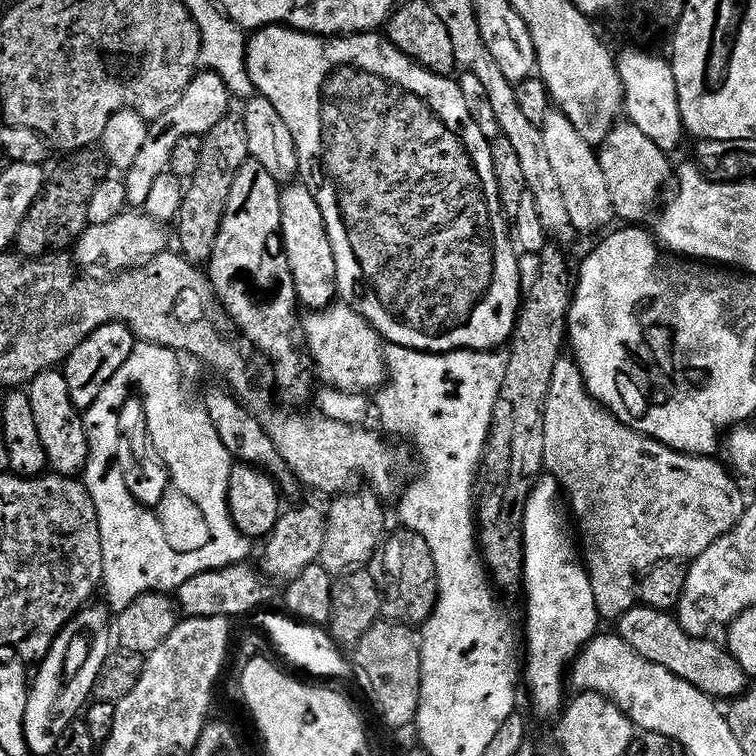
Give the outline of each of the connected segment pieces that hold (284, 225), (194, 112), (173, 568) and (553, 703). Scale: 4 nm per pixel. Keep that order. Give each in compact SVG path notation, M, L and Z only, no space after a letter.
M300 182L287 185L280 194L281 240L287 266L294 278L297 301L309 311L320 311L335 301L338 277L328 232L320 208L309 190Z
M197 71L196 76L190 82L190 86L186 86L182 98L178 98L178 103L170 106L170 110L166 110L166 114L162 114L162 118L149 123L146 142L143 143L142 150L138 153L138 158L135 159L134 164L130 166L127 172L123 173L122 179L126 186L129 209L143 209L144 203L149 197L150 190L153 189L154 182L157 181L158 176L163 172L169 171L168 168L174 146L182 138L186 138L187 135L203 137L210 130L214 130L214 126L218 126L218 122L222 122L225 116L229 115L230 108L228 108L228 103L233 103L233 100L234 97L228 91L222 78L214 72Z
M88 458L82 471L82 483L90 498L94 498L94 510L98 510L98 530L102 534L102 566L104 567L102 596L105 596L103 599L113 613L118 614L126 610L126 606L130 606L134 598L147 592L172 594L195 575L225 568L228 565L243 564L254 548L253 541L243 536L234 524L228 524L228 528L220 528L220 532L216 532L216 528L212 528L212 520L208 518L208 512L196 503L188 492L184 492L184 488L180 488L180 480L176 480L174 494L192 502L200 510L206 530L210 528L206 536L208 546L202 552L188 554L188 558L174 554L166 546L166 542L162 540L162 530L156 526L152 516L140 514L142 510L134 506L130 498L132 486L128 482L126 472L112 470L110 458Z
M541 475L536 485L530 490L528 501L526 502L526 510L524 511L524 583L522 585L522 596L528 599L528 617L524 620L524 648L528 653L522 656L522 680L528 683L528 696L532 699L532 708L540 716L555 717L557 713L565 707L566 698L564 700L564 684L566 688L566 673L571 669L572 661L579 656L581 650L586 647L589 642L598 634L598 626L601 627L600 611L596 608L596 599L594 598L594 590L592 583L588 577L588 569L584 567L581 549L578 547L577 537L574 535L573 525L570 523L569 513L566 511L565 501L562 499L560 484L550 475Z

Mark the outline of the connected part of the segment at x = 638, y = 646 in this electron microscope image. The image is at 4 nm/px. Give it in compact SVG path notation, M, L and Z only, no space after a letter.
M637 606L624 612L616 622L616 627L616 634L623 638L633 652L656 665L665 666L672 674L690 682L717 701L728 702L744 695L750 683L749 676L727 650L721 645L719 648L709 638L690 635L667 611Z

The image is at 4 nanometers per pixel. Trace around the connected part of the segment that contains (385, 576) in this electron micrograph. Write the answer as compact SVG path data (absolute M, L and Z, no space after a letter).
M399 530L381 543L379 551L370 561L374 586L380 595L380 610L391 623L420 626L436 609L436 567L426 546L426 538L417 532Z

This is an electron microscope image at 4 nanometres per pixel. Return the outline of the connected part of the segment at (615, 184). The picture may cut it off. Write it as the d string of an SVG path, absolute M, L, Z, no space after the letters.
M627 120L617 121L599 145L598 160L605 177L615 217L626 224L642 224L653 215L654 204L670 172L669 157Z

